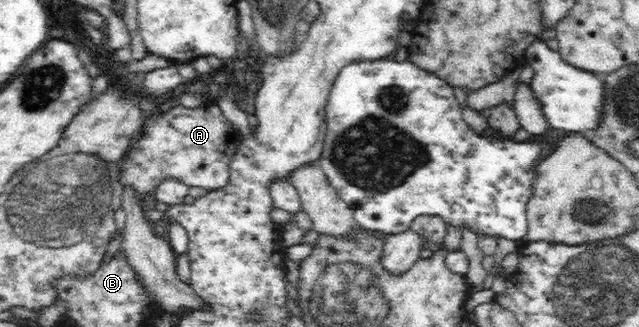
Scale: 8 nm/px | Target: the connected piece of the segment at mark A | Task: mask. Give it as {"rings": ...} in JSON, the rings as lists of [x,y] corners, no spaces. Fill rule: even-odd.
{"rings":[[[214,102],[198,108],[174,106],[166,112],[146,115],[142,136],[137,142],[130,142],[119,180],[122,186],[134,185],[140,200],[146,207],[151,203],[156,185],[163,179],[175,178],[190,186],[199,186],[209,191],[228,186],[230,162],[238,150],[239,137],[232,123]]]}

